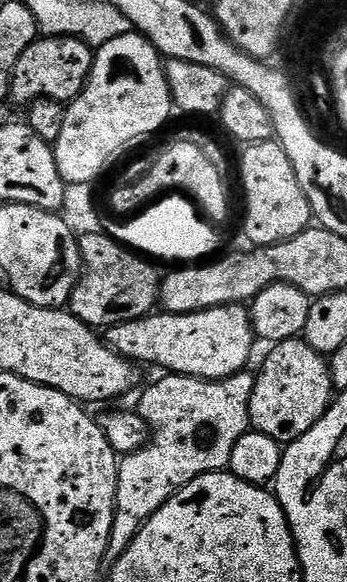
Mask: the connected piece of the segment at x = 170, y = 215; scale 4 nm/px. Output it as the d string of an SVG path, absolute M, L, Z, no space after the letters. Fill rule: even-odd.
M183 195L164 196L162 199L148 204L142 212L135 216L127 219L132 219L132 221L117 226L113 230L113 236L124 246L130 247L140 254L150 255L152 258L168 257L169 260L175 261L171 263L195 263L211 255L206 255L206 253L213 252L215 244L219 241L218 235L210 229L212 226L204 220L200 210ZM147 253L152 253L152 255Z

